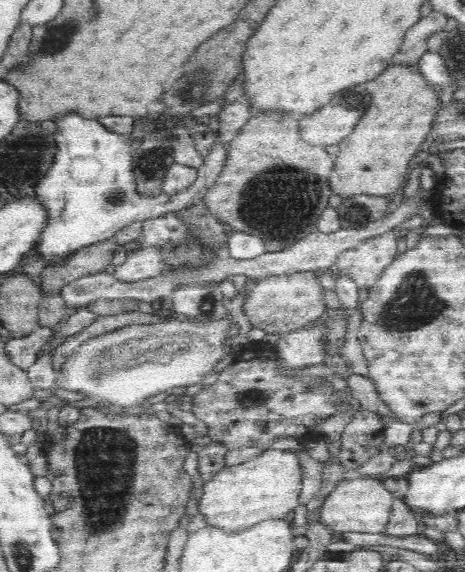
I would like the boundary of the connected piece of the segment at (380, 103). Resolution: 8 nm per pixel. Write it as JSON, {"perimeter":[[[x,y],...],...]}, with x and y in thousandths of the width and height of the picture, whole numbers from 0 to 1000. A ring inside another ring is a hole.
{"perimeter":[[[843,112],[815,135],[781,145],[798,164],[798,187],[763,219],[763,233],[727,252],[729,274],[708,313],[716,337],[742,348],[772,339],[832,343],[865,330],[880,281],[951,191],[940,159],[920,143],[899,114]]]}

